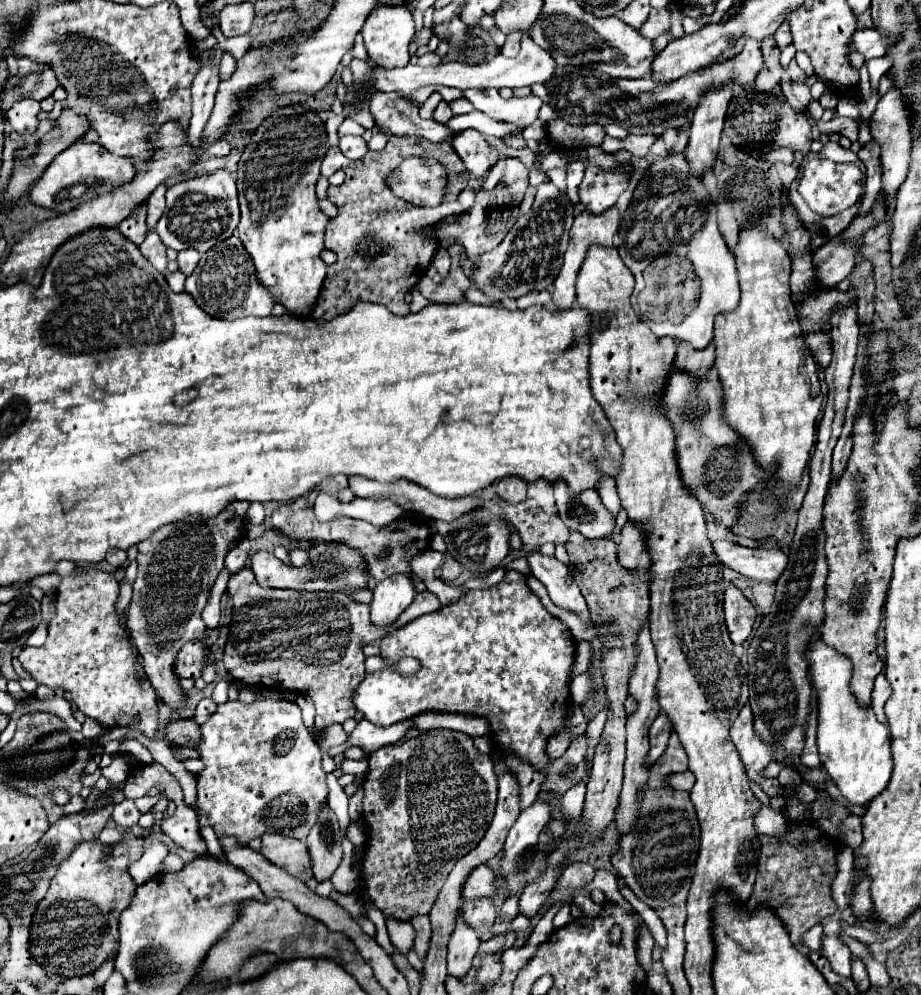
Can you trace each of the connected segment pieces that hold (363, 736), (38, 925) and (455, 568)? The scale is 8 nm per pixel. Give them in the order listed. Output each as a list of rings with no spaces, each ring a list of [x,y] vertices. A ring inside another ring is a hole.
[[[361,720],[355,730],[347,736],[347,744],[351,746],[359,746],[365,750],[365,754],[371,754],[373,750],[381,748],[381,746],[389,746],[389,744],[395,744],[399,742],[407,730],[411,728],[411,720],[403,720],[403,722],[397,722],[395,726],[387,726],[387,728],[381,728],[381,726],[375,726],[367,720]]]
[[[123,832],[123,840],[113,844],[109,854],[103,852],[103,844],[99,840],[81,842],[57,866],[49,890],[39,902],[31,920],[31,956],[47,974],[65,978],[93,974],[107,962],[111,954],[117,952],[117,922],[137,888],[129,874],[129,866],[143,856],[143,844],[145,838],[131,832]],[[83,898],[91,898],[93,906]],[[85,930],[101,930],[101,934],[77,934]]]
[[[447,558],[445,564],[443,564],[443,570],[441,570],[441,580],[443,582],[453,582],[459,574],[461,574],[459,562],[455,562],[453,558]]]

